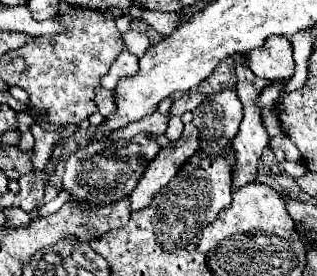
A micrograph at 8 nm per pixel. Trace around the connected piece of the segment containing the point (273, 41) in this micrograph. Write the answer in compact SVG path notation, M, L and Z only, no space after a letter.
M269 37L263 47L247 51L249 69L267 81L287 81L293 77L293 47L287 37Z

